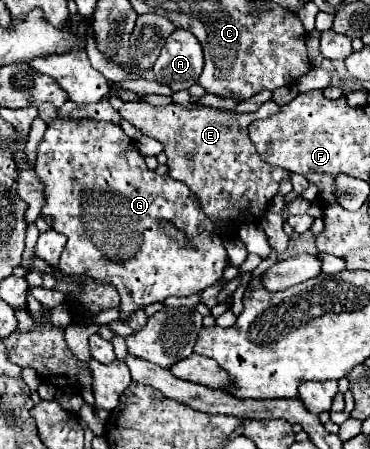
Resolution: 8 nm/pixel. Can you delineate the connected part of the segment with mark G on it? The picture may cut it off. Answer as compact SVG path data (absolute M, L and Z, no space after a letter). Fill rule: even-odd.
M61 120L47 122L43 140L37 146L35 172L45 184L45 208L43 214L53 218L53 230L67 236L67 246L61 256L59 270L69 276L89 276L97 284L111 284L121 300L121 320L129 320L133 312L161 302L169 296L191 296L213 286L225 266L227 252L221 238L215 234L213 222L199 208L197 196L173 180L169 174L159 176L149 170L135 142L113 122L97 120ZM161 222L171 222L191 238L189 244L179 246L177 240L161 230Z

